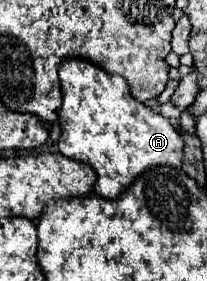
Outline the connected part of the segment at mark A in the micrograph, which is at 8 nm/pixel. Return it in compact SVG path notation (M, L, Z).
M82 58L64 60L58 74L64 96L60 108L62 136L58 150L96 170L96 196L116 200L142 172L154 166L182 166L184 140L180 130L146 104L134 100L122 76L112 76Z

